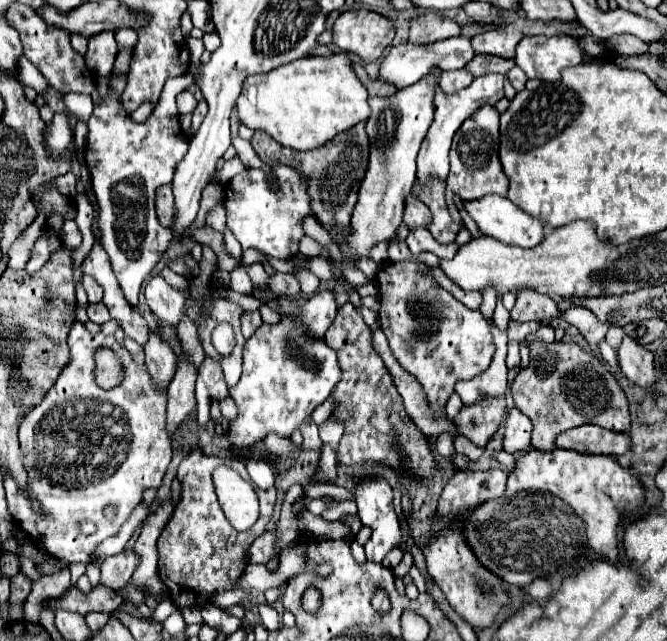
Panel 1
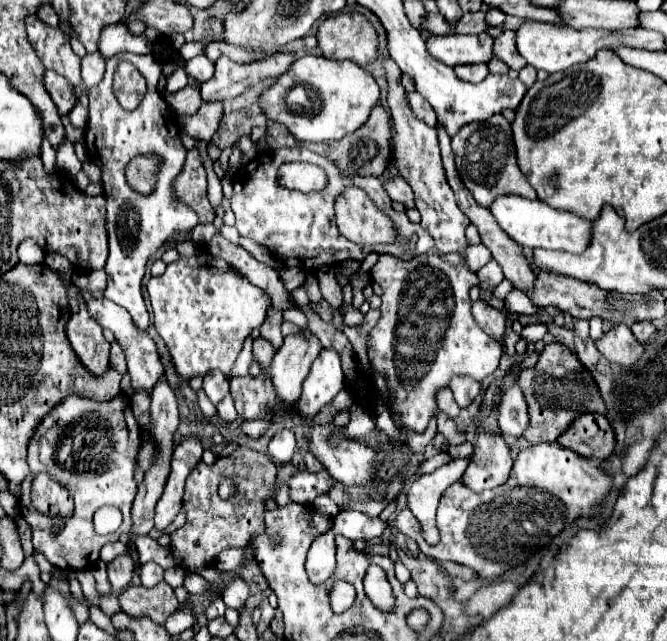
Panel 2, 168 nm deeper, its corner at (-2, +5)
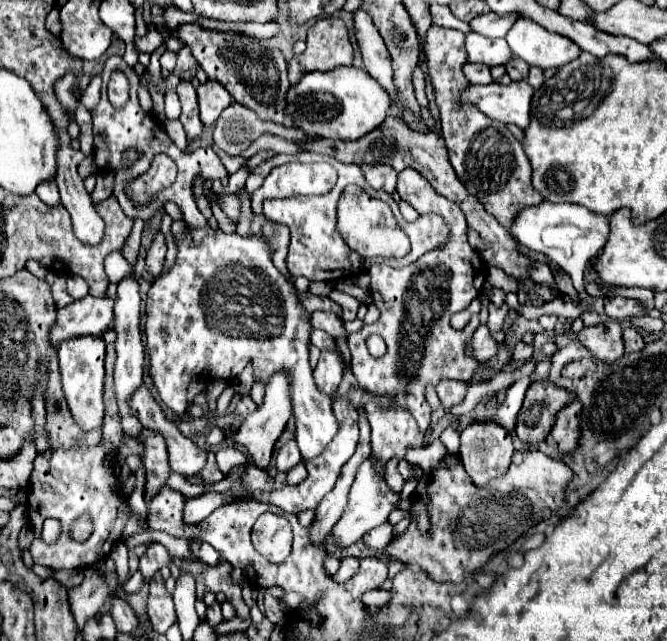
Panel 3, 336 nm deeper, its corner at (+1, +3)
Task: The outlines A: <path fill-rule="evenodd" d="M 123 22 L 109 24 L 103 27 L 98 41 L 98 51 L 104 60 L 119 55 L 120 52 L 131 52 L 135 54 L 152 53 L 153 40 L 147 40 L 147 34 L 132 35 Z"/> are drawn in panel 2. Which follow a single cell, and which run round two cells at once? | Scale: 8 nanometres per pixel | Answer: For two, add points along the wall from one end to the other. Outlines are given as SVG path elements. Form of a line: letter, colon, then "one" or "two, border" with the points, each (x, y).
A: one

